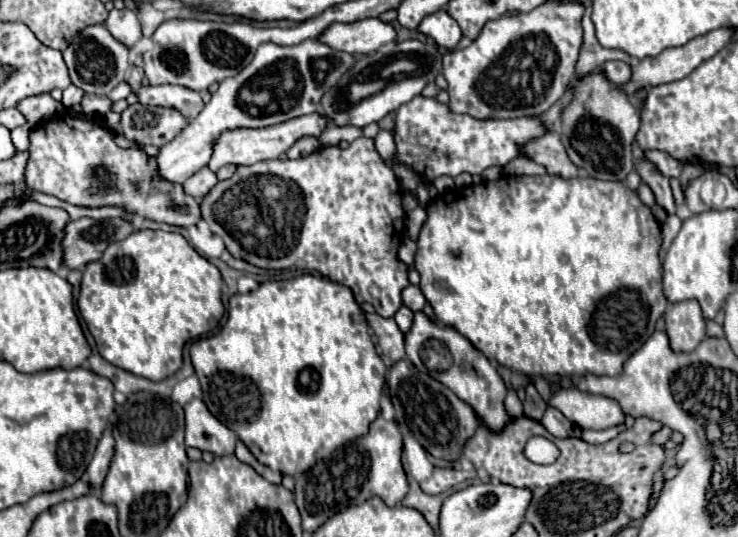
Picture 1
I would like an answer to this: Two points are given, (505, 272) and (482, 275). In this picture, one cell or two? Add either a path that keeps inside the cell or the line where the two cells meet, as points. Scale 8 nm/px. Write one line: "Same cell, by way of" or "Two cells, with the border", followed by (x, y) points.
Same cell, by way of (493, 272)

